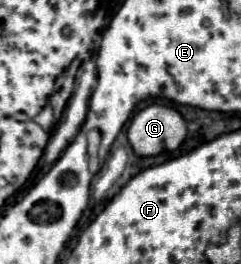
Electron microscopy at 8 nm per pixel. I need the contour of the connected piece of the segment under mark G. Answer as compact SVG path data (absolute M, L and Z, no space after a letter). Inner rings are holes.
M150 104L142 108L130 122L128 142L132 150L142 156L158 156L166 150L176 150L186 138L186 122L170 106Z

